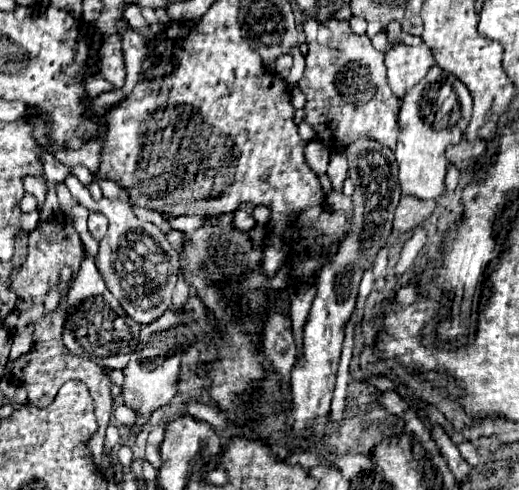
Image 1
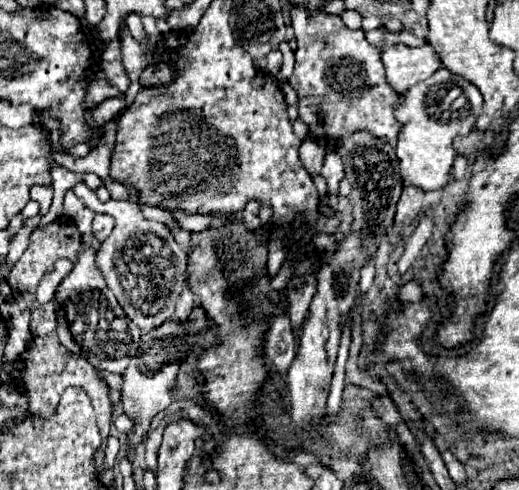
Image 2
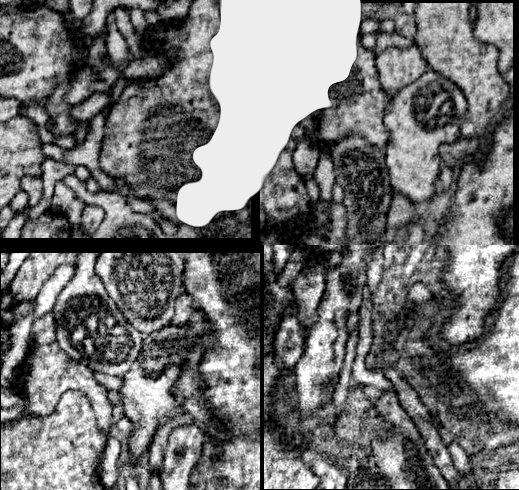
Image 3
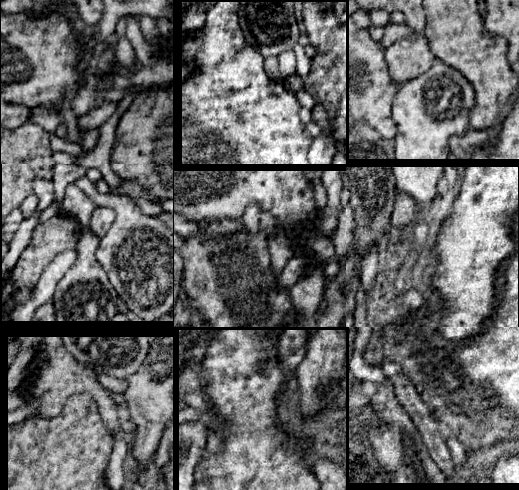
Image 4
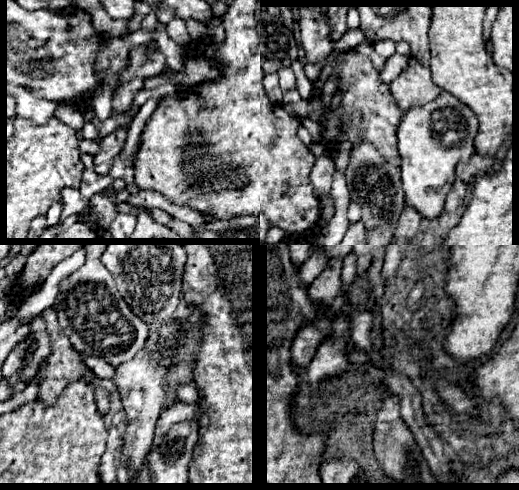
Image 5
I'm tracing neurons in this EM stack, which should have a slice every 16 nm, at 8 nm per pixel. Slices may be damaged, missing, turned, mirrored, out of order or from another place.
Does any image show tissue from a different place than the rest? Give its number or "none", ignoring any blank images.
none

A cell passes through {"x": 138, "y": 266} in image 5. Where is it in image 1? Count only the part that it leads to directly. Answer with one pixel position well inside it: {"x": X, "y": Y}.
{"x": 139, "y": 265}

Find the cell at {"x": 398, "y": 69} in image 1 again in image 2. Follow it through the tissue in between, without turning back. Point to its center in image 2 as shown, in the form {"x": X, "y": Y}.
{"x": 408, "y": 65}

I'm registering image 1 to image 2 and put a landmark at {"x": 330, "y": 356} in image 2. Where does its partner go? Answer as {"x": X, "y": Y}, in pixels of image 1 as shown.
{"x": 333, "y": 358}

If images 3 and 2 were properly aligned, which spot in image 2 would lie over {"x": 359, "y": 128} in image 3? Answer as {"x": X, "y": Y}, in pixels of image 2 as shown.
{"x": 366, "y": 122}

